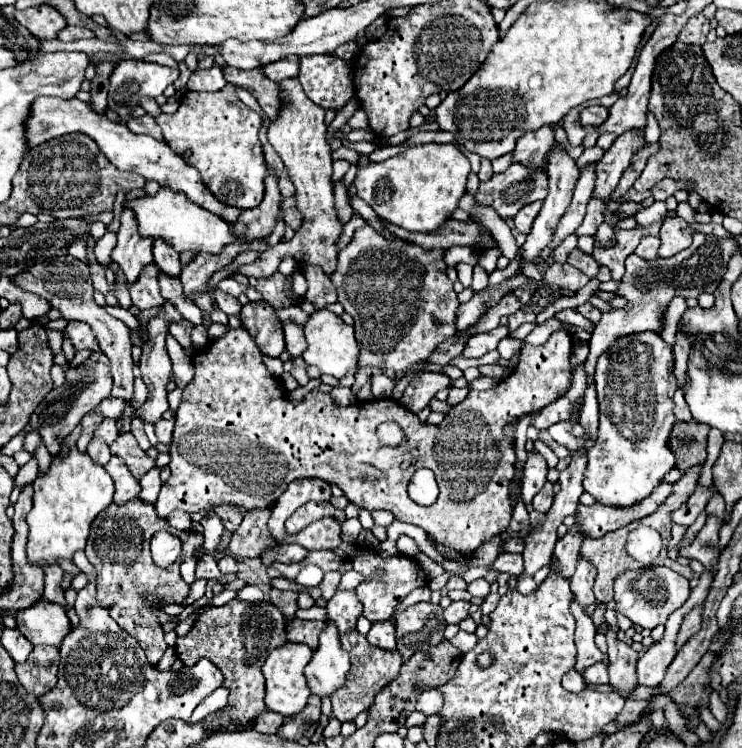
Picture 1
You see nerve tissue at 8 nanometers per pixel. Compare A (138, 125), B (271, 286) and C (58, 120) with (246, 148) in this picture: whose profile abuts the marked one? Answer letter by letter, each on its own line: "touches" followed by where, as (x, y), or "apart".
A: touches (159, 127)
B: apart
C: touches (200, 175)

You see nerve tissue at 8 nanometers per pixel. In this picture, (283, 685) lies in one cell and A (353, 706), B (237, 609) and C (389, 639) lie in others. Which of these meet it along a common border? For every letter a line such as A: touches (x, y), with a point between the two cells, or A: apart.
A: apart
B: touches (263, 673)
C: apart

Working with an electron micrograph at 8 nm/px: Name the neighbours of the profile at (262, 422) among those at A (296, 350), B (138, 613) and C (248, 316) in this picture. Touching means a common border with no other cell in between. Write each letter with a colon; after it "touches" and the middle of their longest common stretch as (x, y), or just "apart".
A: apart
B: touches (157, 514)
C: touches (253, 338)

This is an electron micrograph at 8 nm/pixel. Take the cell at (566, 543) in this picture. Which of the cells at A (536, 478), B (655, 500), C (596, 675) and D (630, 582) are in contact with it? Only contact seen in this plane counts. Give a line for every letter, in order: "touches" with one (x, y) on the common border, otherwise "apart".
A: apart
B: touches (581, 529)
C: apart
D: apart

